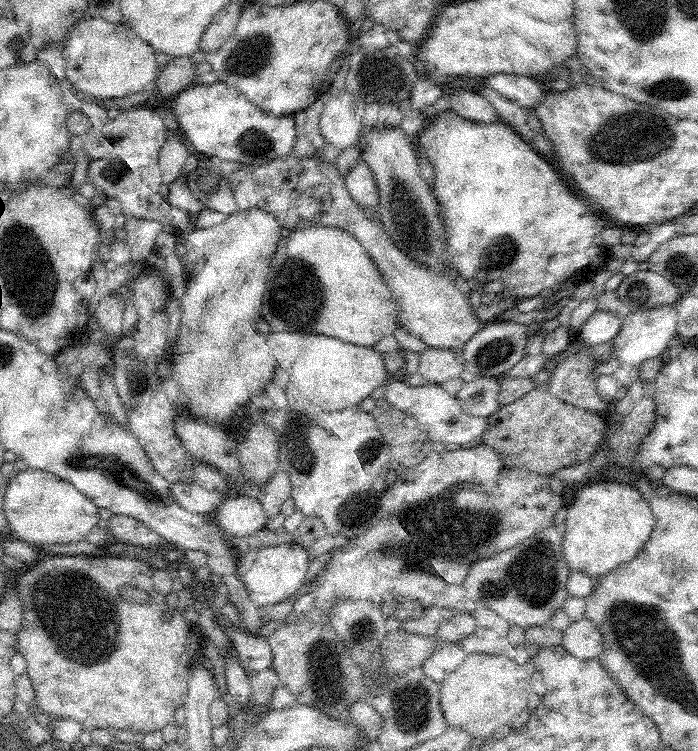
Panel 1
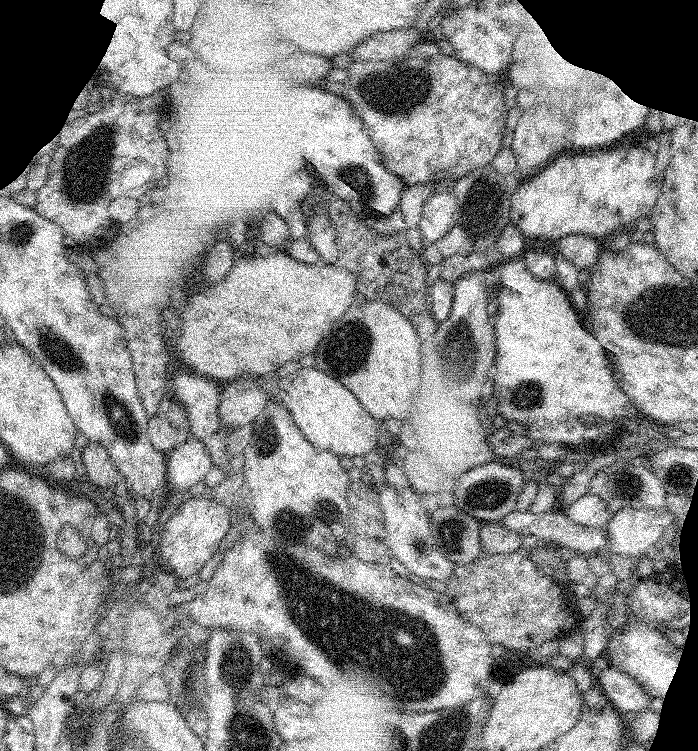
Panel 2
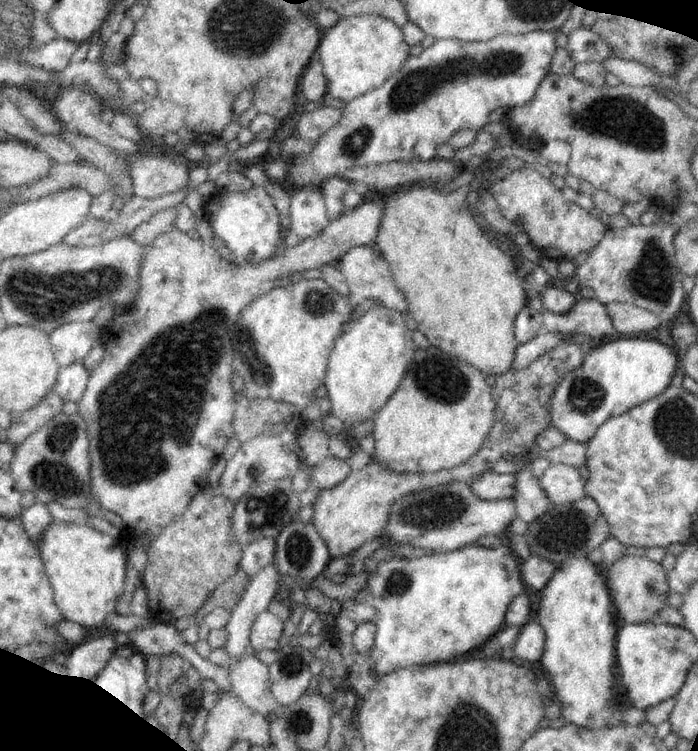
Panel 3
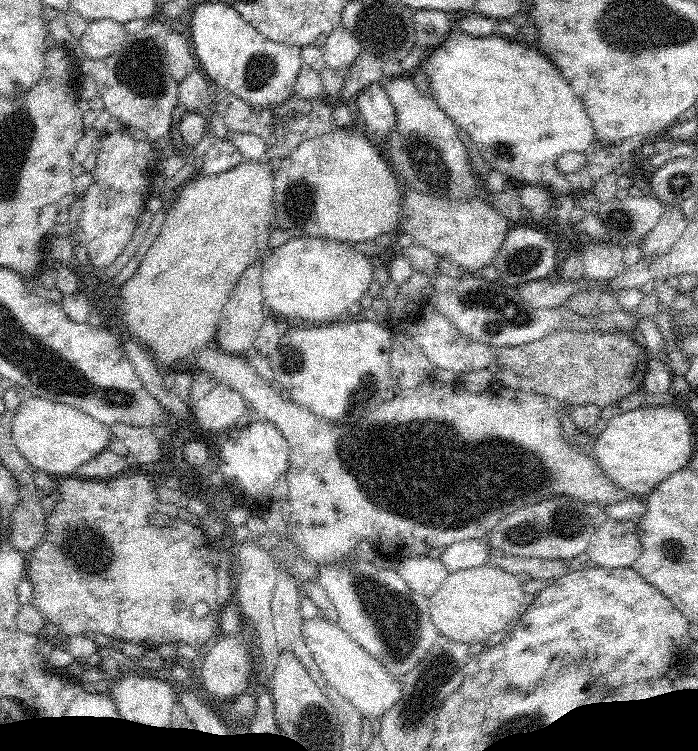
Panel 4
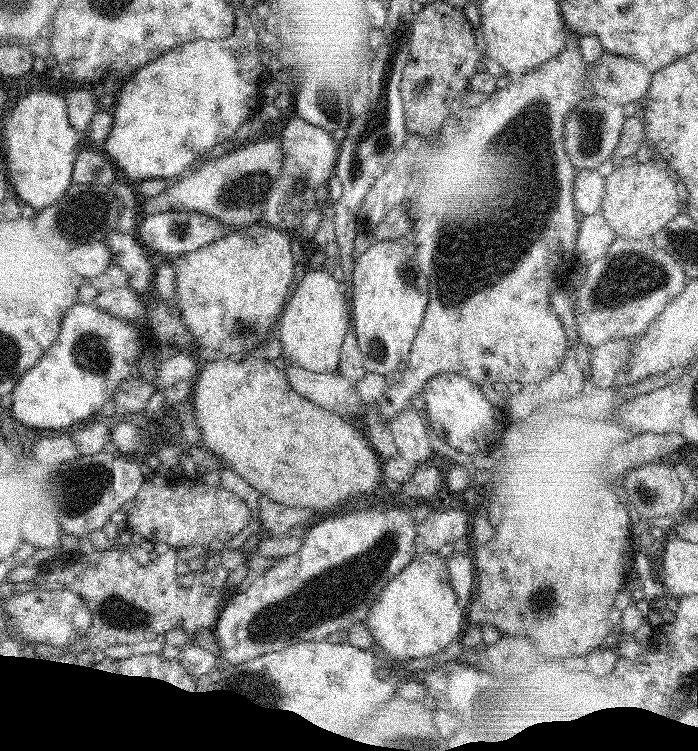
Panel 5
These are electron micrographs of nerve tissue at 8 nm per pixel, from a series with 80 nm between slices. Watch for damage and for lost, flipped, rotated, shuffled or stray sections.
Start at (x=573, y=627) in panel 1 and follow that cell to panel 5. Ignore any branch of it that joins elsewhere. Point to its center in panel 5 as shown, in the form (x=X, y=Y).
(x=621, y=78)

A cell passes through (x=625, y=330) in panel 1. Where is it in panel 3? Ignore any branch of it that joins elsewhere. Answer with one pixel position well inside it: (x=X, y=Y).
(x=250, y=679)

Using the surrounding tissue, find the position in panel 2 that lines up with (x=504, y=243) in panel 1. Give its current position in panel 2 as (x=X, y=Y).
(x=528, y=391)

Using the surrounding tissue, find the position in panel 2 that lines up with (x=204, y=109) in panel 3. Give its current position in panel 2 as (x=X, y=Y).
(x=85, y=593)

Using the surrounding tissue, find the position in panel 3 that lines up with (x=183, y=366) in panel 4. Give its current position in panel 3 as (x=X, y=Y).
(x=364, y=206)

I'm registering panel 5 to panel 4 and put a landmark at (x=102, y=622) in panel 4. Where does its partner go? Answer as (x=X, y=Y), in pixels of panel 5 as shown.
(x=609, y=598)

